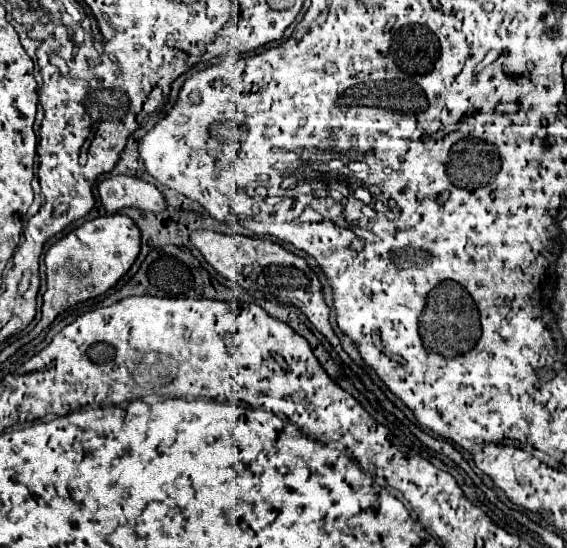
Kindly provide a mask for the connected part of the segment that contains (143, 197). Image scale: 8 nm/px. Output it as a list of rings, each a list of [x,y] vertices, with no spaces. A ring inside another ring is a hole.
[[[108,177],[98,187],[102,205],[108,213],[122,207],[138,207],[144,211],[164,211],[164,195],[148,181],[136,177]]]

